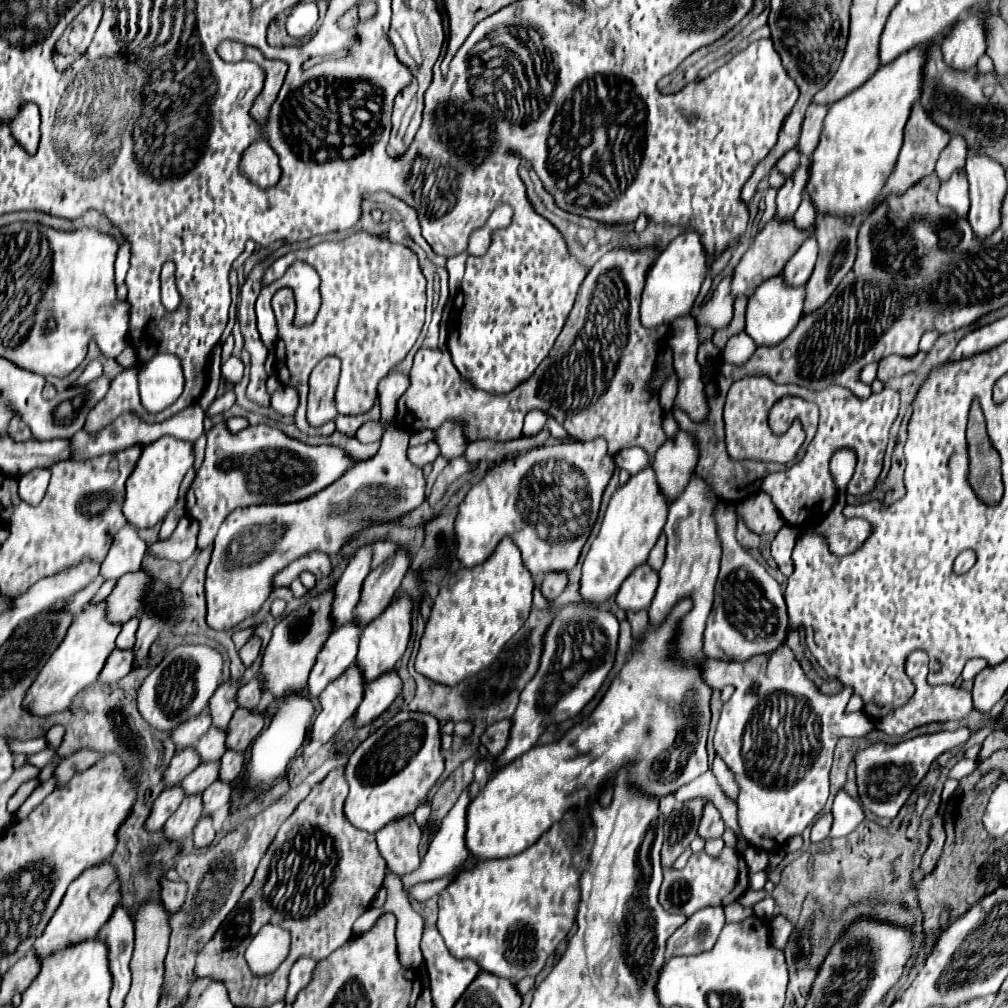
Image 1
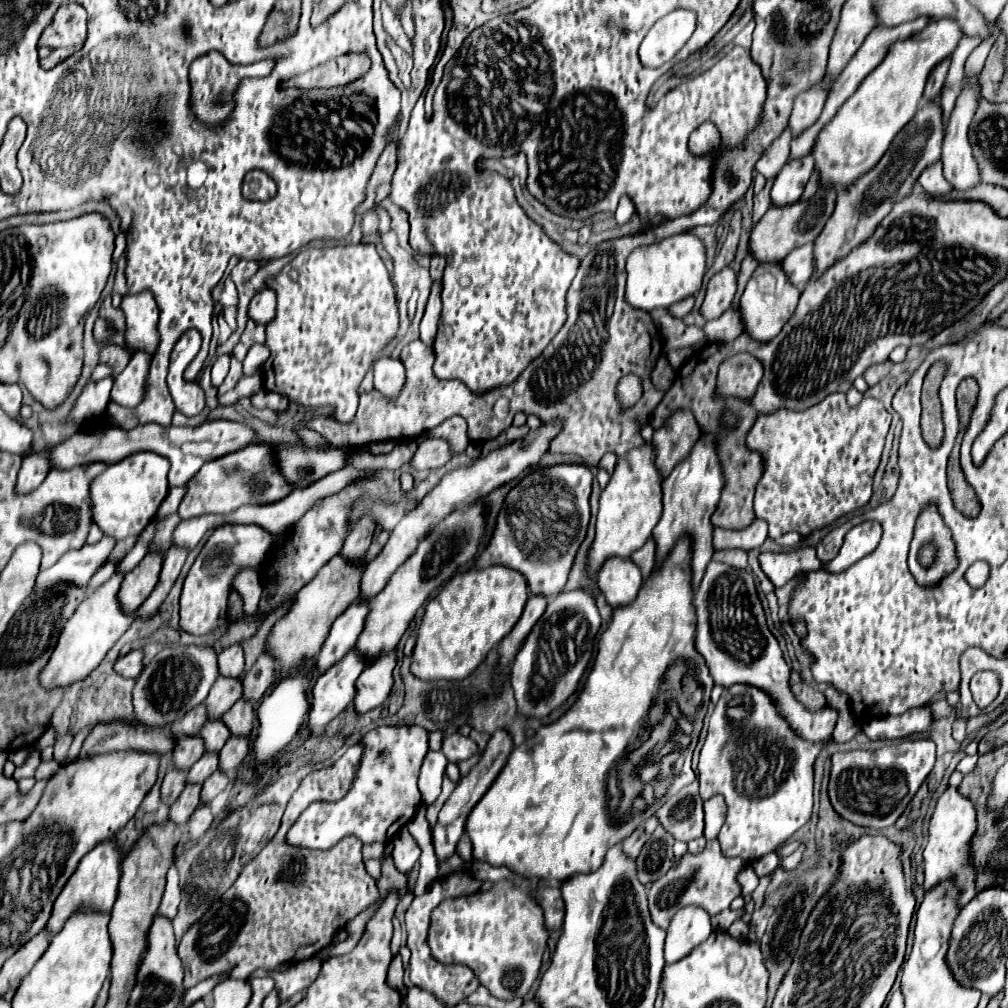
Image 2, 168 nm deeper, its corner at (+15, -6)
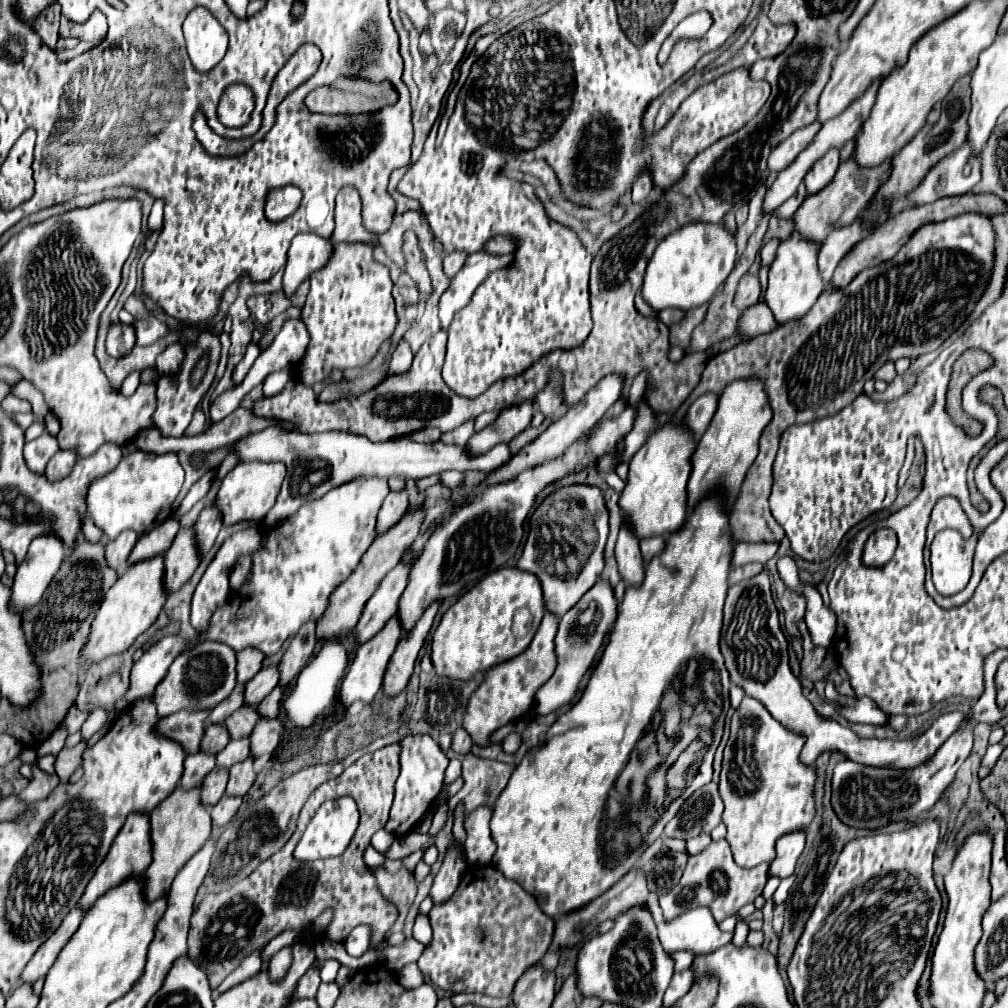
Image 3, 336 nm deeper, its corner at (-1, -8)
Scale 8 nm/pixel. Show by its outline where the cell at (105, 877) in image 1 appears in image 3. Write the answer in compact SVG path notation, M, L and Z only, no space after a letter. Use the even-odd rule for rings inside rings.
M132 813L132 817L128 817L128 821L124 823L124 829L120 829L120 837L116 837L116 845L112 845L112 849L108 851L108 857L104 859L104 865L100 865L100 869L96 869L96 877L92 877L92 881L88 883L88 889L84 891L84 897L80 899L80 905L84 909L88 909L100 895L110 891L112 887L118 887L124 881L124 877L144 873L148 869L150 861L152 861L150 815Z

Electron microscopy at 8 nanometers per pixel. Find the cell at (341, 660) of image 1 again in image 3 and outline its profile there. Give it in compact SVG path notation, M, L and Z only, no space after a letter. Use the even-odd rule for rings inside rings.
M398 563L380 583L376 593L370 597L370 601L364 607L364 613L356 625L356 639L358 643L366 643L382 629L382 625L398 611L400 595L404 593L408 585L408 573L412 569L412 563Z

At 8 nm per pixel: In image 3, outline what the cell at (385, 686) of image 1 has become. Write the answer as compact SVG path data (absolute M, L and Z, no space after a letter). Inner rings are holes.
M440 601L432 603L420 617L420 621L416 623L416 627L412 631L406 631L404 637L400 639L390 663L388 663L388 669L386 669L386 675L384 675L384 693L386 695L396 695L396 693L402 693L408 685L408 679L414 671L414 663L416 663L416 657L418 657L418 651L432 627L432 621L434 621L434 615L440 607Z

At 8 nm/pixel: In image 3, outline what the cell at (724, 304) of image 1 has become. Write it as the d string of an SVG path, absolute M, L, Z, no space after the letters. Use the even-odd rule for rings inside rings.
M744 275L740 285L738 285L736 297L734 297L734 305L744 311L744 309L748 309L760 301L760 293L762 293L762 287L760 287L758 277L756 275Z

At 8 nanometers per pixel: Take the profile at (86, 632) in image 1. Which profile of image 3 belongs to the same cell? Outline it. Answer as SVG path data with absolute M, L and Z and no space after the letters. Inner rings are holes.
M156 555L134 563L126 569L126 573L108 589L98 617L92 623L92 633L82 647L82 659L90 663L98 663L108 655L124 653L138 635L142 635L158 617L164 603L168 599L168 591L164 587L164 555Z

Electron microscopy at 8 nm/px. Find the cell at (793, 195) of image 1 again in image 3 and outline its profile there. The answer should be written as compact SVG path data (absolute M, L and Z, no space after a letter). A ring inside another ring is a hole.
M830 149L824 157L820 157L804 177L804 185L806 185L808 193L812 195L812 193L824 189L834 179L838 165L840 165L840 149Z

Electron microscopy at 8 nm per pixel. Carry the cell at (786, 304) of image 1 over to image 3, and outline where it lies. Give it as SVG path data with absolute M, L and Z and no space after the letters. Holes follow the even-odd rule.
M798 231L790 233L790 237L786 237L776 253L776 259L770 265L770 273L768 273L768 289L766 289L766 305L772 309L776 321L780 325L792 321L792 319L800 319L802 315L808 313L808 309L816 303L816 299L820 297L820 293L824 291L824 281L818 273L818 251L820 251L822 243L816 243L812 239L806 239L804 235L800 235Z

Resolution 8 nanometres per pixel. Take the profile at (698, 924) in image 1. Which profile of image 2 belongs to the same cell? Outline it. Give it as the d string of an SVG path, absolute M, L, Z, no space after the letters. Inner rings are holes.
M696 905L682 907L674 915L668 927L666 945L664 945L666 963L676 963L686 955L690 955L690 951L698 947L702 941L706 941L710 933L712 933L712 923L708 911Z

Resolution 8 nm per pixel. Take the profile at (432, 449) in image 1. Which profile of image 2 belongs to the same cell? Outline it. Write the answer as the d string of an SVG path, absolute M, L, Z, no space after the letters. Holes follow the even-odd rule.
M426 439L418 445L414 457L410 459L410 467L416 471L428 471L444 465L450 459L450 451L446 441L442 439Z

